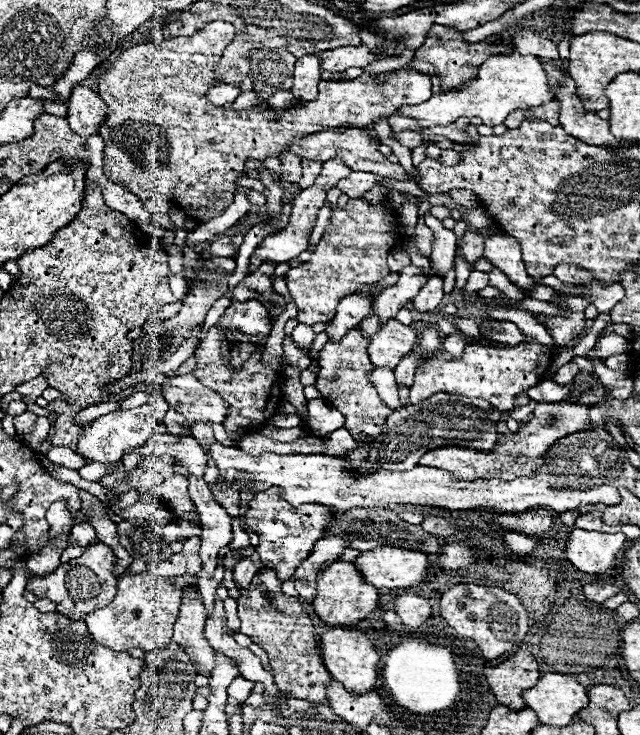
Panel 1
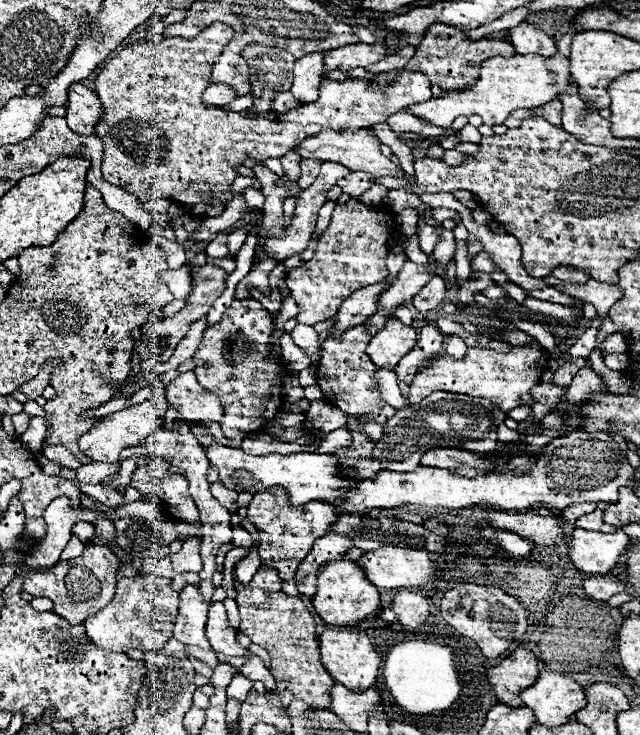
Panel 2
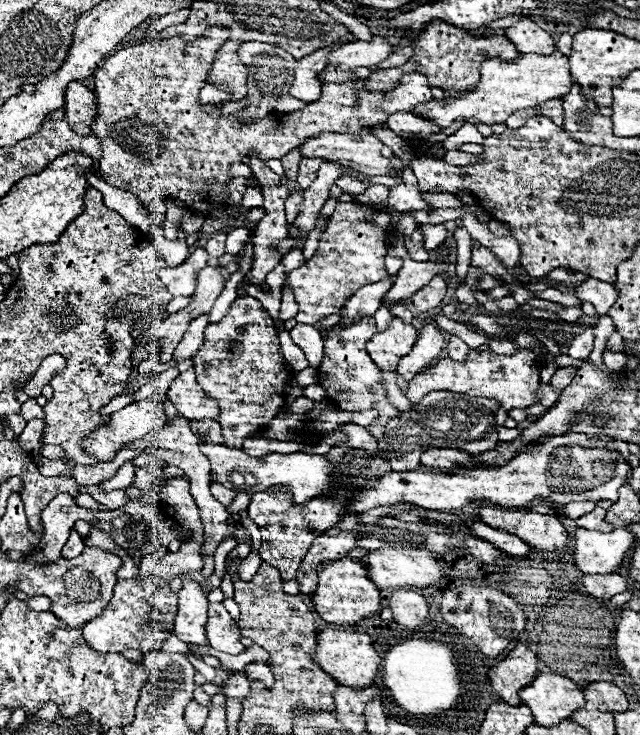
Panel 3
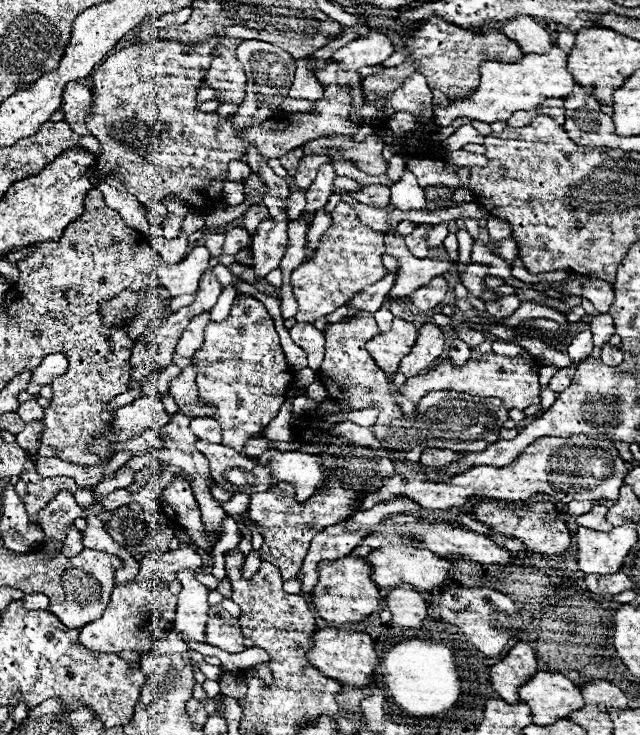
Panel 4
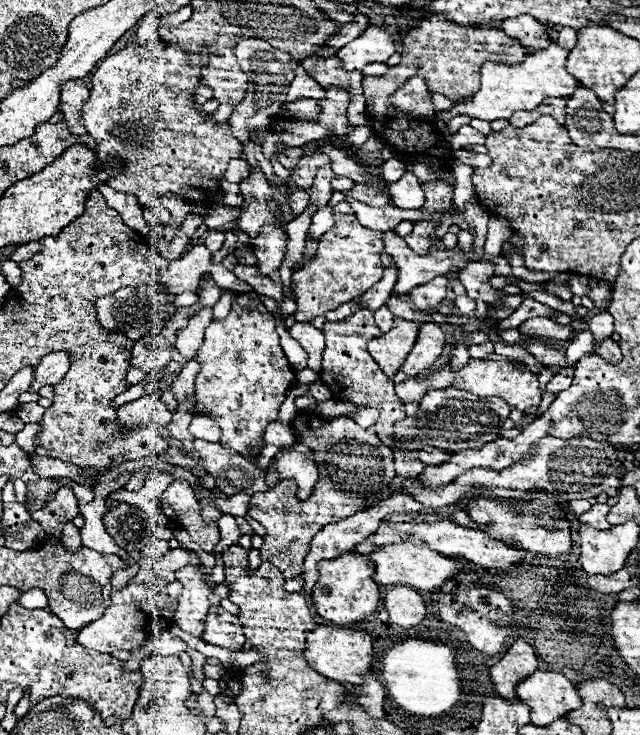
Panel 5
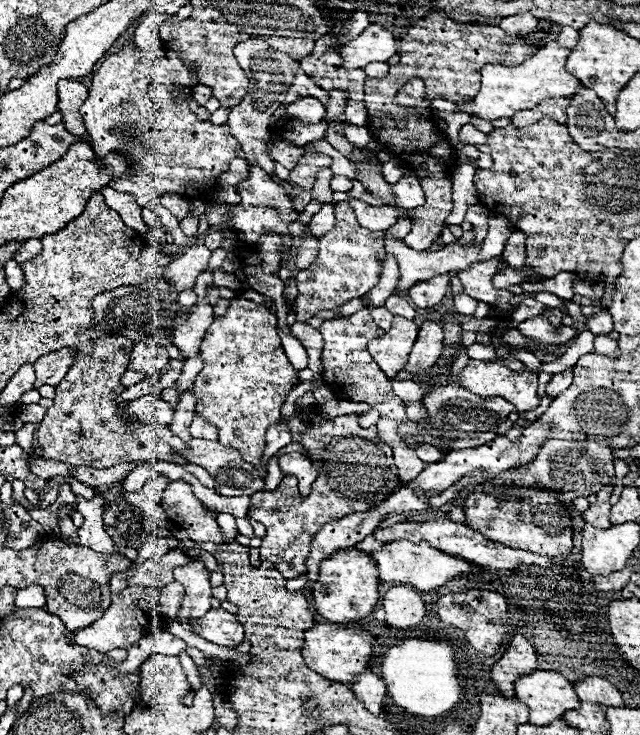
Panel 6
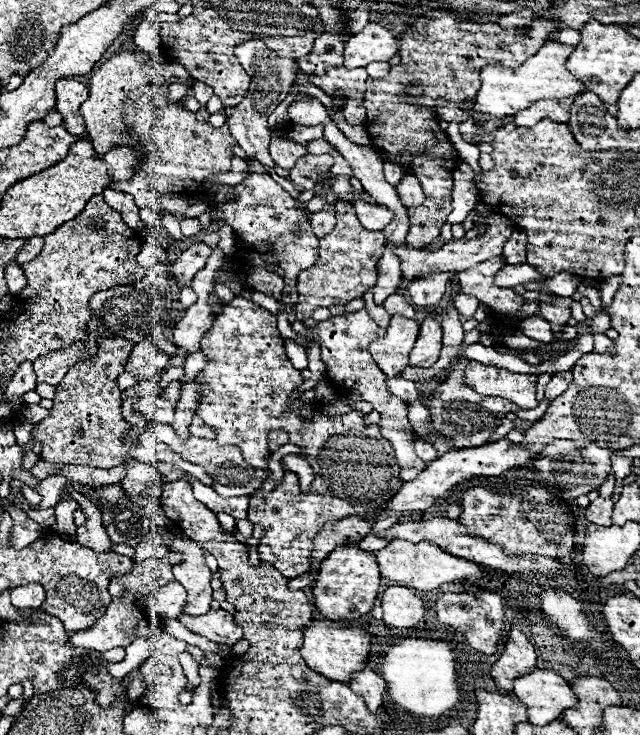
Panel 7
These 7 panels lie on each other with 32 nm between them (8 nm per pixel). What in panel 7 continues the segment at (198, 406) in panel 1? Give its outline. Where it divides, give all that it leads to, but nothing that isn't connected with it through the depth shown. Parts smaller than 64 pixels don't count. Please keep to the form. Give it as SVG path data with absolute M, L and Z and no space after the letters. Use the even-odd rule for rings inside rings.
M202 350L198 352L192 352L186 356L186 362L184 362L184 376L180 378L180 382L184 380L192 380L194 376L198 376L198 372L206 366L206 356Z

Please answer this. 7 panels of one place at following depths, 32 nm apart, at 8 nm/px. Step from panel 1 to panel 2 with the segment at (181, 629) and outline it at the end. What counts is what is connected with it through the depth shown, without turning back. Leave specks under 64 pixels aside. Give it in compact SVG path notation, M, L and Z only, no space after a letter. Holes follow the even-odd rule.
M186 584L180 592L180 608L174 622L174 638L188 646L190 656L206 662L210 668L218 666L218 658L212 654L204 634L208 616L208 604L198 590L198 584Z

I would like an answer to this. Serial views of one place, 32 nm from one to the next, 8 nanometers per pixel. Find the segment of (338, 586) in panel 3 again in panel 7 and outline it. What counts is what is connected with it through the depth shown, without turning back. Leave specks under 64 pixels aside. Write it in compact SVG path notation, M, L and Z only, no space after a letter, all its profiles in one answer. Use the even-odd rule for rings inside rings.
M342 546L330 552L326 560L322 560L318 578L312 586L314 604L324 618L330 620L354 620L370 612L374 600L378 598L380 588L380 568L374 560L374 554L358 548L358 546Z

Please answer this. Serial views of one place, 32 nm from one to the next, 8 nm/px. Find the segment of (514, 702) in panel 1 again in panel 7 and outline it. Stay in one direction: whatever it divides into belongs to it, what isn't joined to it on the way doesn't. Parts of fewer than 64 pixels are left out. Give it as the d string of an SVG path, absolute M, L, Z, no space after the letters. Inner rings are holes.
M510 628L504 644L504 652L492 666L492 678L496 680L498 688L506 690L506 694L512 694L514 678L532 672L534 668L536 668L534 646L520 630Z

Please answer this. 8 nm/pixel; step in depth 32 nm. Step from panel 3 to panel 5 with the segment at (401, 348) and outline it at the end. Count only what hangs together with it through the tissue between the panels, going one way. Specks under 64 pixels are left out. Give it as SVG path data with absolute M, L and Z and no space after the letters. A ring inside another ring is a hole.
M396 316L392 330L368 342L368 352L378 362L382 372L388 378L394 378L394 374L402 368L406 356L410 354L416 338L418 338L418 326L410 320Z

